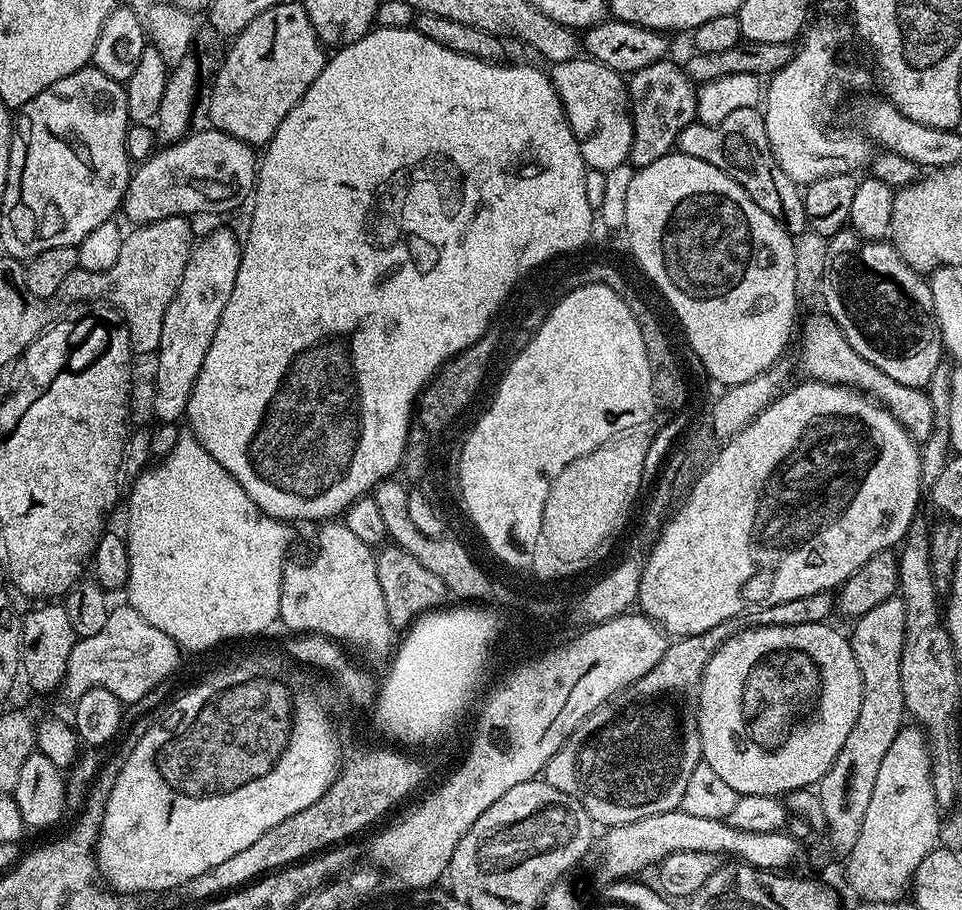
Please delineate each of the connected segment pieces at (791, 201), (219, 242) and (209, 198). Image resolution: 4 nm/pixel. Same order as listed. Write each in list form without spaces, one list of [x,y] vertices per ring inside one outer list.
[[[693,122],[682,130],[675,142],[679,151],[694,158],[702,158],[702,162],[710,162],[710,166],[718,166],[734,182],[738,182],[770,214],[787,232],[799,234],[808,228],[806,206],[801,185],[793,182],[778,166],[774,154],[770,150],[770,142],[766,136],[720,136],[718,132],[702,132],[702,124]]]
[[[216,228],[209,236],[195,241],[192,256],[186,262],[186,270],[182,274],[182,282],[166,310],[166,318],[162,322],[162,338],[160,347],[154,353],[156,359],[156,389],[151,389],[152,410],[155,419],[160,422],[176,422],[187,413],[190,394],[194,390],[194,382],[198,378],[198,370],[202,370],[202,362],[206,359],[206,350],[210,350],[210,342],[214,342],[214,330],[218,330],[218,318],[222,318],[222,310],[226,310],[226,302],[230,299],[230,290],[234,290],[234,278],[238,278],[240,265],[241,237],[235,236],[228,228]]]
[[[214,127],[205,129],[161,147],[137,167],[140,168],[137,172],[135,169],[129,175],[122,205],[129,225],[149,224],[171,216],[196,218],[199,212],[228,212],[253,195],[258,171],[257,149]]]

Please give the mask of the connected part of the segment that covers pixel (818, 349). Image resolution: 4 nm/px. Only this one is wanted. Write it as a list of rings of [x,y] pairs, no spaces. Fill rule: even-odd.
[[[823,311],[820,312],[814,313],[805,322],[804,329],[801,332],[799,329],[798,332],[798,340],[800,336],[800,368],[805,372],[805,377],[808,380],[821,380],[827,384],[844,384],[848,388],[858,388],[861,392],[870,394],[873,400],[883,404],[889,412],[894,414],[894,418],[898,418],[900,425],[912,435],[913,440],[917,442],[926,440],[934,430],[934,412],[931,409],[927,391],[922,388],[902,386],[902,382],[894,382],[894,378],[890,378],[890,374],[882,374],[882,370],[878,370],[878,366],[866,362],[866,358],[862,358],[862,354],[858,354],[858,350],[854,350],[854,346],[850,346],[846,334],[842,334],[838,322],[834,322],[832,317]]]

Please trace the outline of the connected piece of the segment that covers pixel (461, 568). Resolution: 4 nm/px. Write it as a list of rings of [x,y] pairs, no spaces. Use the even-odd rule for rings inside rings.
[[[396,478],[381,480],[370,495],[374,502],[378,502],[378,511],[382,514],[382,522],[386,522],[386,530],[393,545],[414,554],[414,558],[418,558],[418,562],[422,562],[422,566],[426,566],[430,574],[438,574],[438,578],[442,578],[442,582],[448,587],[449,593],[453,597],[457,596],[457,601],[480,602],[485,599],[483,596],[488,592],[487,574],[476,565],[475,558],[458,541],[427,536],[418,530],[418,526],[414,526],[414,522],[410,522],[408,492]]]

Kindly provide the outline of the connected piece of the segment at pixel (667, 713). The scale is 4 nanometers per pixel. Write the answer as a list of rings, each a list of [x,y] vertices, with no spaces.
[[[832,592],[810,594],[806,598],[794,598],[781,604],[762,604],[739,616],[732,616],[726,622],[706,630],[702,634],[681,636],[669,643],[662,662],[650,670],[631,688],[624,688],[607,700],[598,710],[594,710],[568,736],[568,741],[550,758],[544,767],[542,779],[556,790],[562,790],[578,802],[597,824],[611,826],[638,822],[638,818],[650,818],[650,814],[662,814],[679,808],[682,794],[690,783],[694,766],[702,762],[702,734],[700,733],[700,679],[706,670],[706,662],[728,641],[729,636],[744,628],[765,628],[766,626],[802,626],[803,624],[823,624],[834,612]]]

